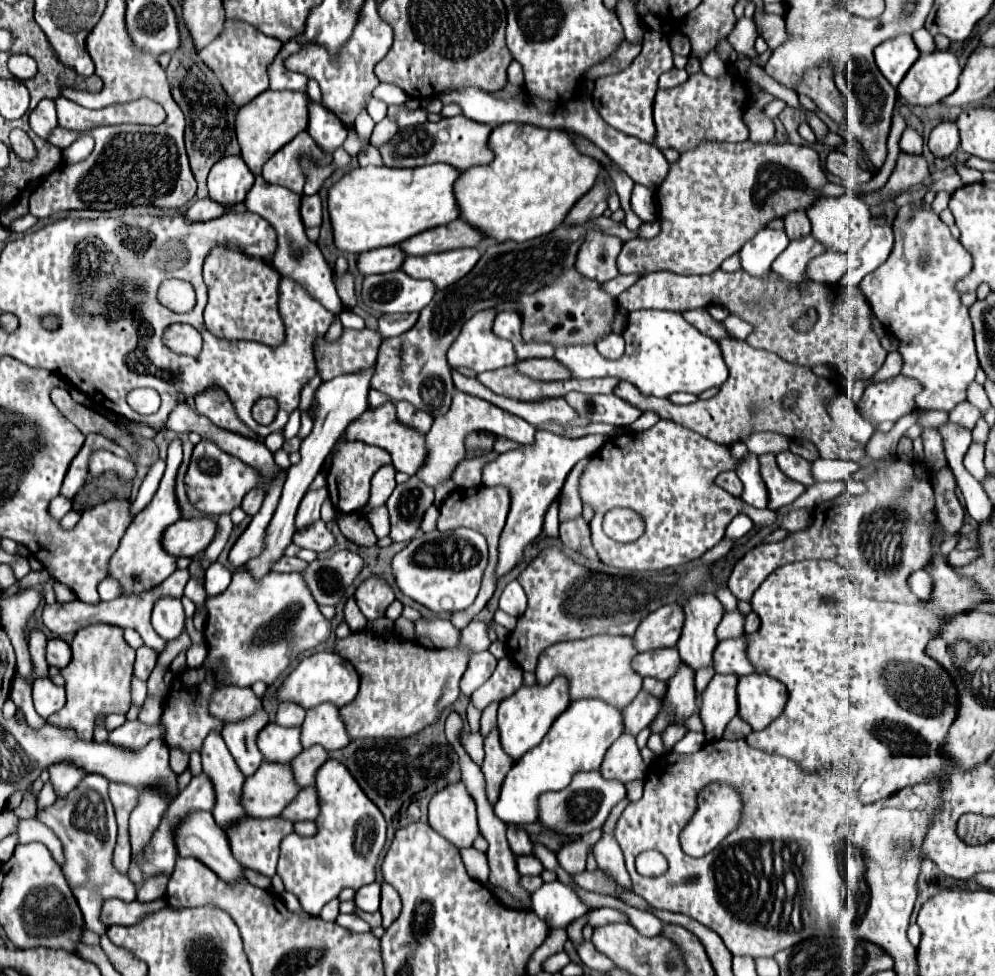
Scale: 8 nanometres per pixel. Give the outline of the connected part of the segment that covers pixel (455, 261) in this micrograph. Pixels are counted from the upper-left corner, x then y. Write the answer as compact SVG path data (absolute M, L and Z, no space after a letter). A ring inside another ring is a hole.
M465 247L425 257L407 257L401 269L415 279L429 279L437 285L437 289L443 289L465 277L475 267L479 257L481 253L477 249Z

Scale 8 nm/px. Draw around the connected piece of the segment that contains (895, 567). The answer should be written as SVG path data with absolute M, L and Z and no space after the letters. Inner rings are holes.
M895 461L877 477L865 483L867 493L853 499L837 499L821 503L815 509L813 521L807 529L787 535L781 543L757 545L737 561L731 577L729 591L743 601L749 601L753 591L777 567L791 561L837 561L843 565L857 587L873 599L895 603L919 603L907 591L907 578L915 570L923 569L931 558L931 527L933 526L934 491L929 481L913 483L913 465ZM903 485L911 485L907 497L901 497Z

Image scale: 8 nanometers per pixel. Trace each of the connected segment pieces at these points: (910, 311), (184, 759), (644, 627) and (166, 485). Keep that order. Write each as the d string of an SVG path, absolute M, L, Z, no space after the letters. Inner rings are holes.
M921 203L901 207L893 221L893 231L895 247L889 259L869 273L859 287L871 303L877 319L899 341L897 351L903 357L901 373L921 383L921 393L915 397L915 405L919 409L939 409L949 413L959 403L967 401L967 387L975 381L979 369L969 309L961 303L961 293L955 289L955 285L971 271L973 261L963 245L951 235L949 227L931 211L931 207L923 207Z
M171 749L169 753L171 753L171 769L181 775L189 765L189 757L181 749Z
M663 605L657 611L649 613L633 635L637 651L643 653L661 647L675 647L681 637L683 621L685 613L679 605Z
M173 441L169 445L169 455L167 455L167 469L165 475L161 479L161 485L157 489L157 493L153 495L151 503L133 517L129 529L125 531L119 549L115 551L115 555L111 557L109 563L109 577L115 577L121 585L123 585L123 595L129 593L139 593L139 591L147 591L151 587L157 587L159 583L163 583L175 569L177 569L177 557L169 555L167 549L163 547L163 533L165 529L181 519L181 507L175 495L175 477L177 471L181 467L183 455L181 455L181 441ZM139 577L139 581L135 581Z

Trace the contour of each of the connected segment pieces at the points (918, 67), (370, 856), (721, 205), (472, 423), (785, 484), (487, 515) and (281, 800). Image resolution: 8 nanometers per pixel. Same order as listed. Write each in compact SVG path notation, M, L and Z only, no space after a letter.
M951 51L923 53L897 91L909 105L933 105L957 89L961 65Z
M329 759L317 771L317 791L321 813L317 817L317 835L301 837L297 833L287 835L281 841L281 857L277 875L285 889L293 893L303 909L317 917L325 903L335 899L345 887L359 889L375 881L377 861L387 841L387 823L379 807L365 797L355 777L341 761Z
M703 141L697 149L681 155L677 163L671 165L667 179L657 189L659 199L659 223L661 231L655 239L631 239L623 243L617 257L619 273L647 275L655 271L671 271L679 275L705 275L721 267L721 263L735 255L745 241L755 237L755 233L767 227L769 221L781 217L785 219L793 211L807 211L823 195L819 193L827 185L827 175L821 167L819 155L807 145L791 143L709 143Z
M455 393L449 413L443 415L443 417L437 417L433 421L431 431L425 435L425 439L427 439L427 457L425 457L425 463L421 465L421 469L415 475L425 485L429 485L433 489L437 485L441 485L443 481L447 481L453 475L455 467L465 459L463 441L473 431L491 431L497 437L507 437L507 439L523 443L523 445L535 443L535 427L529 425L527 421L523 421L523 419L511 415L511 413L505 413L505 411L497 409L495 405L483 401L483 399L471 397L471 395L465 395L465 393Z
M765 453L765 455L759 455L759 463L761 463L761 477L767 485L767 491L769 491L769 509L771 511L779 511L787 505L793 505L793 501L805 493L803 485L789 479L779 467L777 467L777 461L775 461L775 455L773 453Z
M479 485L479 487L471 487L471 489L457 487L455 491L449 493L449 497L439 507L439 519L437 519L437 529L439 531L449 531L449 529L455 529L455 527L469 527L469 529L479 531L489 543L489 563L487 563L487 569L483 573L483 583L481 583L481 591L475 599L475 605L467 607L465 611L459 611L459 613L451 615L451 623L457 629L465 629L469 625L469 621L485 607L485 603L493 595L493 571L495 571L495 565L497 565L497 543L499 543L499 535L503 531L509 507L511 507L511 493L509 493L507 487L501 487L501 485L499 487Z
M263 761L255 775L245 779L243 807L249 817L275 817L297 797L299 785L289 763Z

